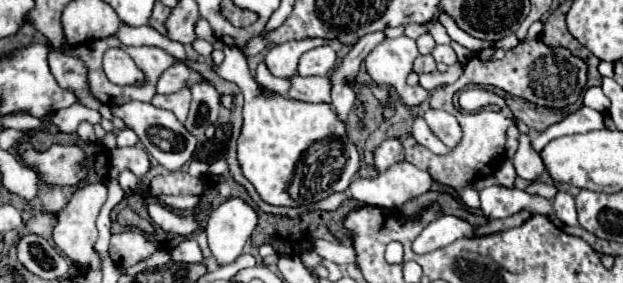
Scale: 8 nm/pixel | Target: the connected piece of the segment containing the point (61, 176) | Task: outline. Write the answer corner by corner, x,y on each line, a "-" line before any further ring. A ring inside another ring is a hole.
22,142
18,146
18,152
24,164
36,168
46,184
76,186
86,178
86,156
78,146
54,144
46,152
36,152
28,142

